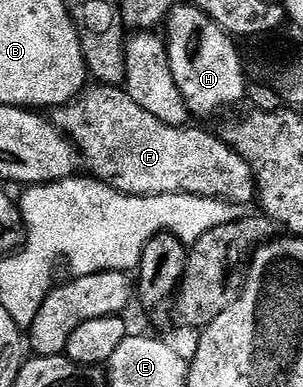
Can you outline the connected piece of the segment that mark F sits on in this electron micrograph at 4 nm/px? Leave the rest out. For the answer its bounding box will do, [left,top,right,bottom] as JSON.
[51,84,257,208]

